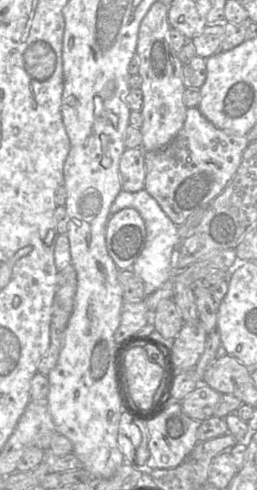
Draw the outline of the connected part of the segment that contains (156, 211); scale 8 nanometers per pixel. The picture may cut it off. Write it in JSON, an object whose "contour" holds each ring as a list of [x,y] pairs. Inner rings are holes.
{"contour":[[[144,189],[137,192],[121,190],[110,207],[110,216],[124,208],[136,209],[145,223],[146,240],[131,270],[143,280],[145,296],[150,295],[165,284],[174,272],[173,262],[176,250],[182,242],[178,235],[178,226],[171,221],[158,202]]]}

